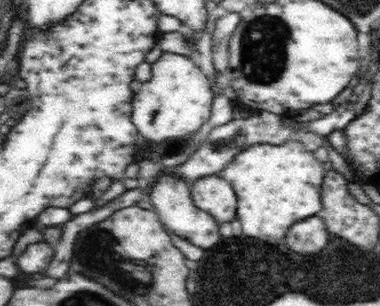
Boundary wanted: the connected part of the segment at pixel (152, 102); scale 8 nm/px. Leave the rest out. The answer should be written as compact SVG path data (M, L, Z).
M163 51L159 59L151 63L151 78L141 84L141 91L134 97L133 123L149 143L161 142L162 140L177 141L186 135L193 134L211 115L213 97L215 97L211 86L209 78L201 72L196 57L189 58L172 51Z

